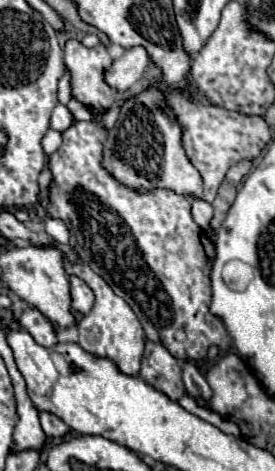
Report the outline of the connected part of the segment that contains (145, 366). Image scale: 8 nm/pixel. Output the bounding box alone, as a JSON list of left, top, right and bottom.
[140,340,186,402]

